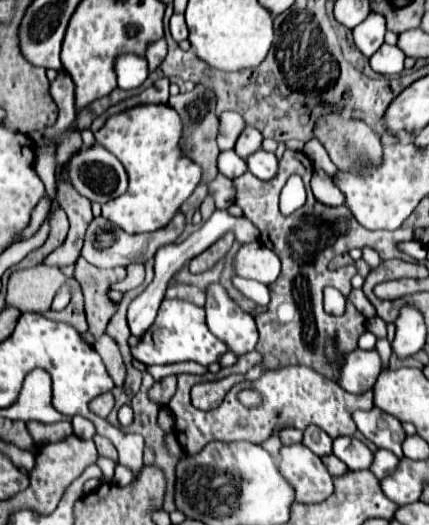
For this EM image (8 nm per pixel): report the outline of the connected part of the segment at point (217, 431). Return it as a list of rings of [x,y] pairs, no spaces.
[[[246,353],[238,355],[238,361],[232,367],[222,367],[218,373],[206,373],[206,375],[178,375],[178,389],[174,397],[168,403],[168,409],[172,409],[176,417],[176,439],[180,447],[184,449],[186,455],[198,453],[208,441],[220,439],[220,441],[250,441],[250,443],[262,443],[268,439],[276,429],[284,427],[294,427],[304,431],[310,423],[322,427],[330,437],[340,437],[340,435],[354,435],[356,423],[352,419],[352,413],[356,409],[372,409],[372,391],[366,391],[362,395],[352,395],[344,389],[340,389],[338,383],[314,373],[312,369],[302,369],[302,367],[282,367],[276,371],[266,371],[260,379],[256,381],[244,381],[244,385],[258,389],[264,397],[262,407],[244,407],[238,401],[238,391],[242,389],[240,385],[234,385],[220,407],[210,409],[210,411],[200,411],[192,407],[190,403],[190,389],[192,385],[200,381],[212,381],[212,379],[222,379],[231,374],[244,375],[246,371],[260,361],[260,353]]]

